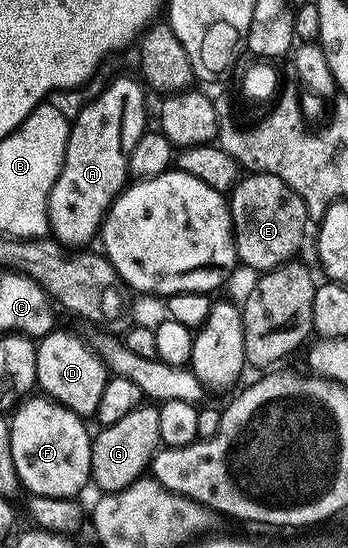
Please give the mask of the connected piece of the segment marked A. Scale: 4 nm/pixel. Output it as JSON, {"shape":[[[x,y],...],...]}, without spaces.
{"shape":[[[123,76],[112,79],[107,89],[95,100],[89,102],[81,110],[81,114],[70,121],[71,133],[68,135],[68,148],[64,154],[64,165],[57,180],[53,182],[52,192],[48,196],[47,216],[50,224],[50,235],[58,240],[60,244],[71,250],[79,250],[91,239],[100,235],[103,218],[111,209],[111,203],[116,200],[119,193],[129,183],[127,170],[127,155],[137,146],[143,133],[148,131],[147,124],[147,100],[143,97],[144,85],[138,79],[130,80]]]}

